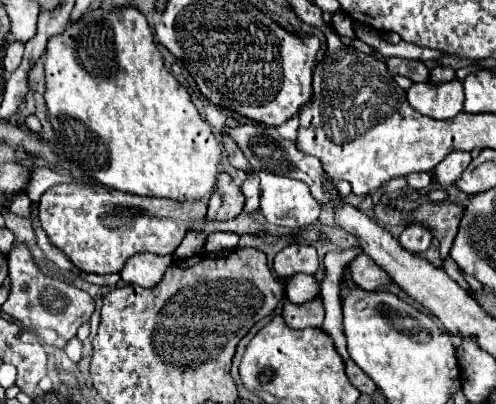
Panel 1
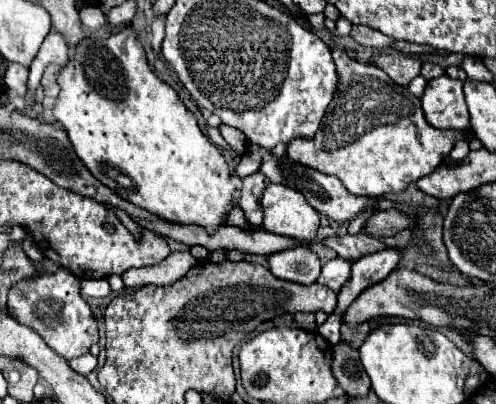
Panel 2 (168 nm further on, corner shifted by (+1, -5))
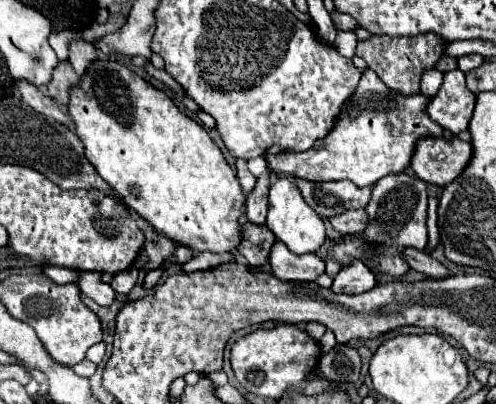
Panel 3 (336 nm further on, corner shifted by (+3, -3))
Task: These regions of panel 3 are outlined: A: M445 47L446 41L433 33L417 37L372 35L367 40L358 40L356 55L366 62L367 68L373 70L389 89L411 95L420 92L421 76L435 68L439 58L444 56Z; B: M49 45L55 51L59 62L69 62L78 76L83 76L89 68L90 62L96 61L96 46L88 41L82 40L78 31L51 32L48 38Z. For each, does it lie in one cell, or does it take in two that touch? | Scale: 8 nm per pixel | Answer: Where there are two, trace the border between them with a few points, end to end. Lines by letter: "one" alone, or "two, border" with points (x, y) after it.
A: one
B: two, border (81, 39), (74, 37), (67, 44), (68, 61)

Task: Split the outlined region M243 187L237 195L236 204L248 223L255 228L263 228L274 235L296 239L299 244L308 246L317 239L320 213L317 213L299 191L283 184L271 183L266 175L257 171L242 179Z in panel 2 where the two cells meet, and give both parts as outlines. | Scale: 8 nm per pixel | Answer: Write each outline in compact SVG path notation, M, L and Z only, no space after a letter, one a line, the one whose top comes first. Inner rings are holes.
M257 171L248 177L244 177L242 184L243 187L237 195L236 204L243 210L245 220L248 223L255 228L262 228L264 212L260 200L262 200L265 188L271 184L271 181L261 171Z
M271 183L262 200L262 228L274 235L296 239L308 246L317 239L320 213L317 213L299 191L283 184Z

